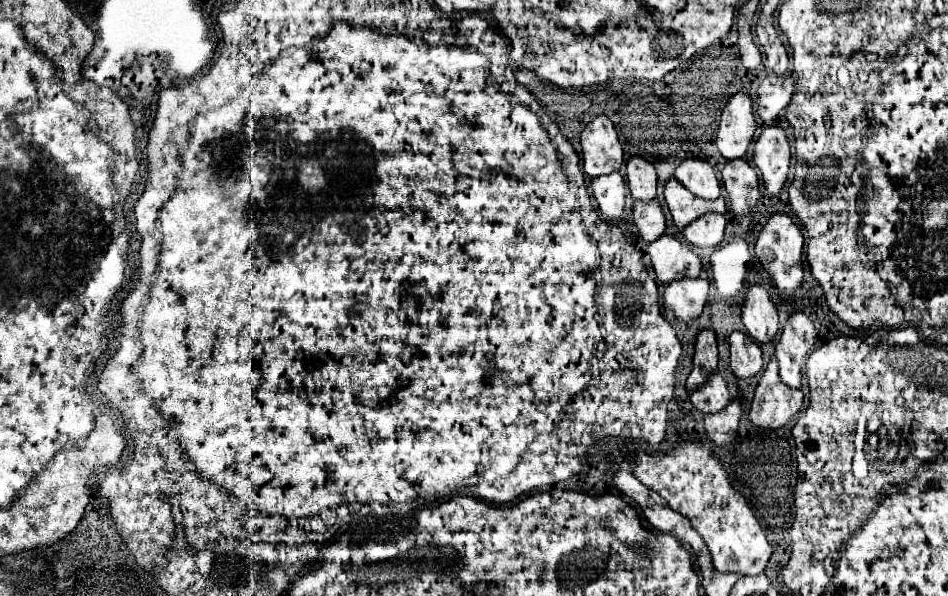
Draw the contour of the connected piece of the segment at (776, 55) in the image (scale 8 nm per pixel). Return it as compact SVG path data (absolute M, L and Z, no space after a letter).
M760 14L756 36L758 36L758 44L762 46L762 50L766 54L768 68L774 74L782 76L782 74L788 72L788 52L786 52L786 46L782 44L782 40L780 40L780 36L776 34L772 22L774 22L772 14Z

